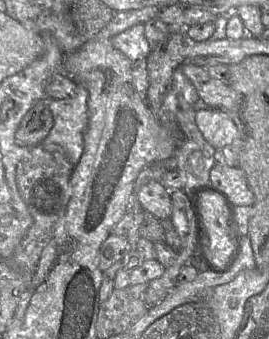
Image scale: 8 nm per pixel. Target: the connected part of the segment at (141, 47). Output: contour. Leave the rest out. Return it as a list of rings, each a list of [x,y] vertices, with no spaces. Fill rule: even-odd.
[[[137,24],[111,38],[113,46],[124,54],[134,65],[143,65],[152,46],[145,37],[145,24]]]

